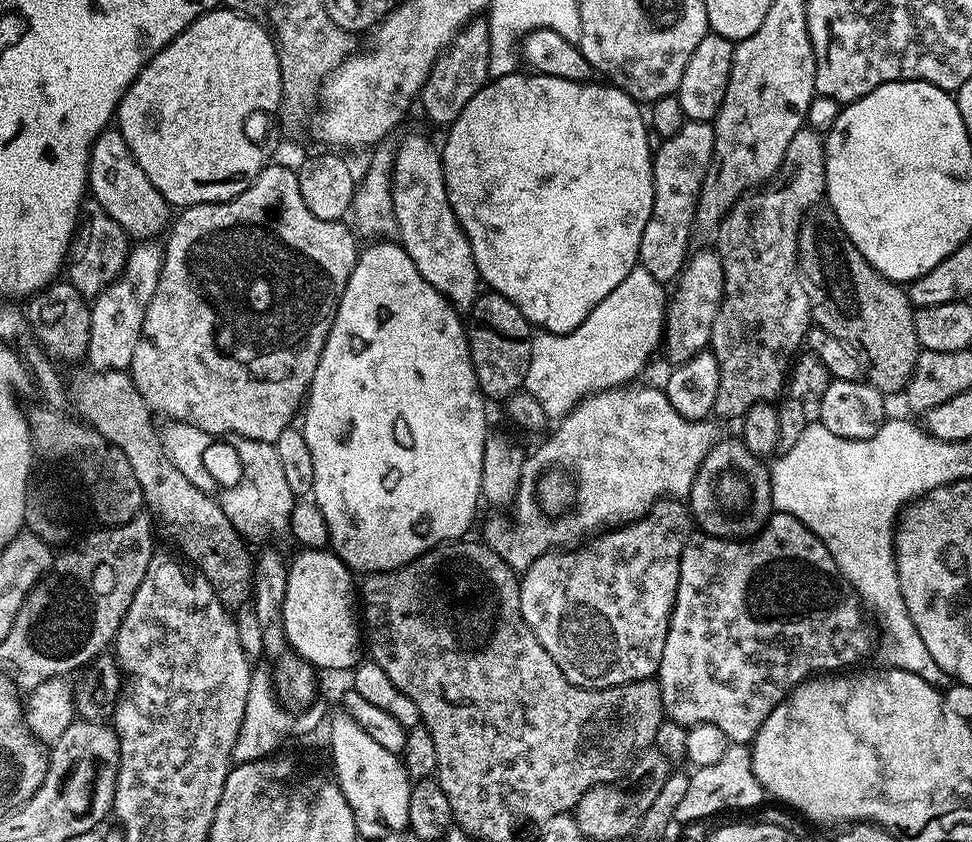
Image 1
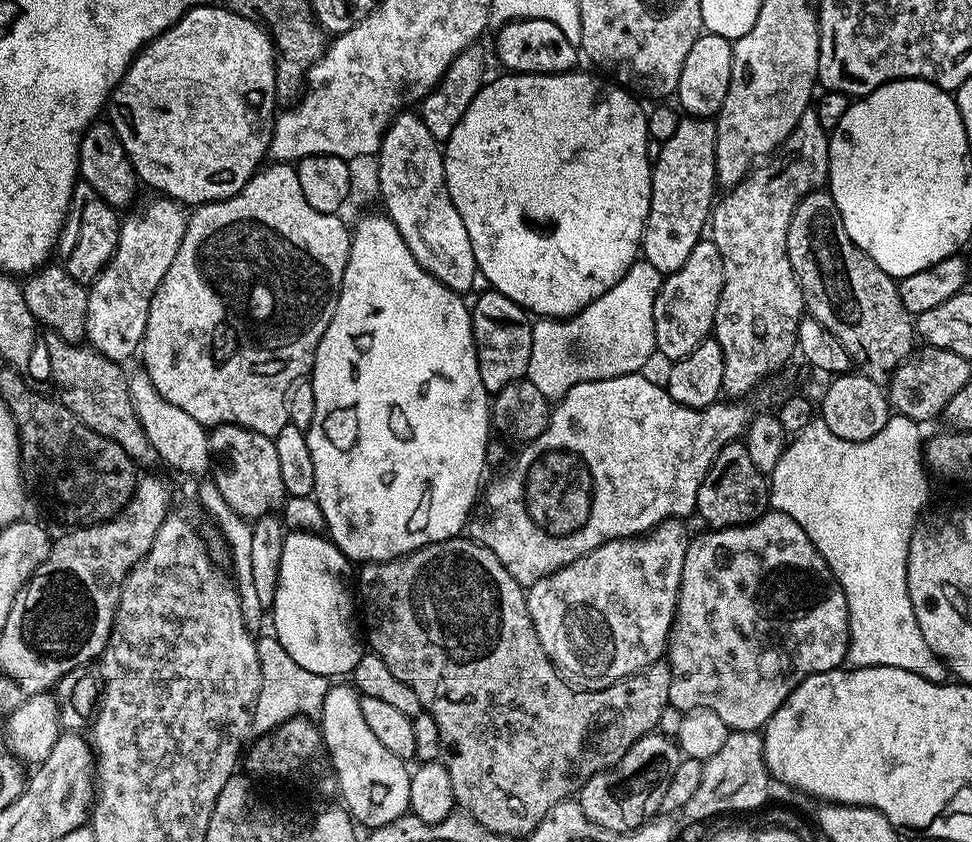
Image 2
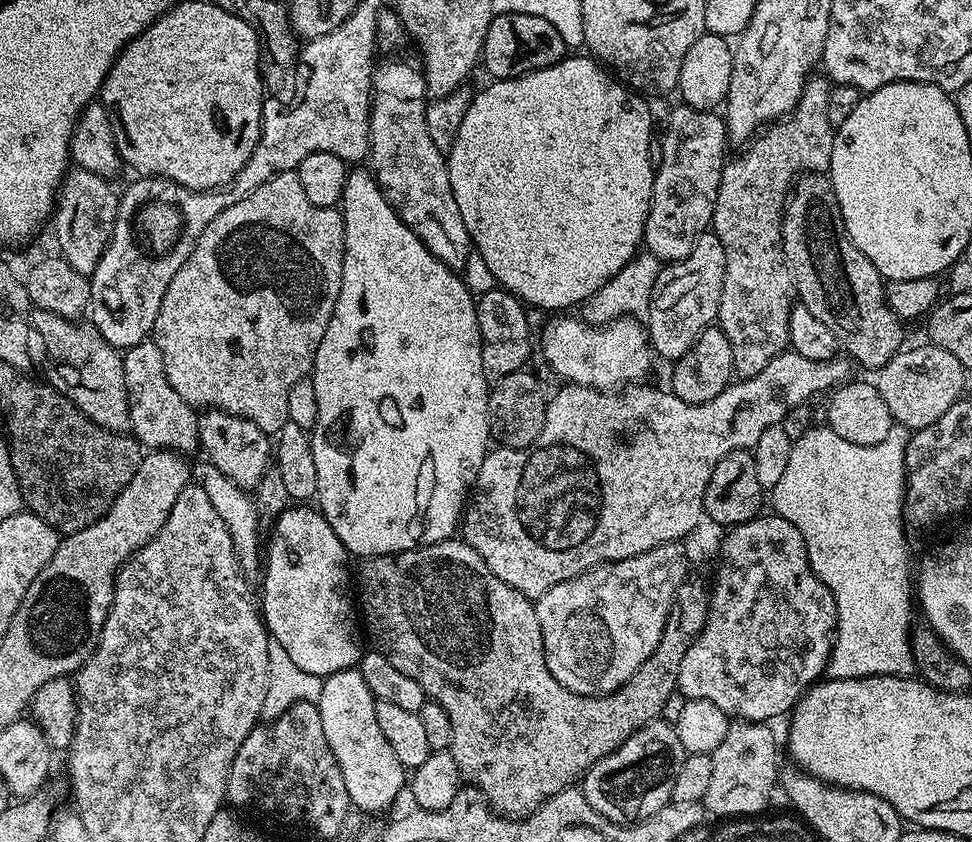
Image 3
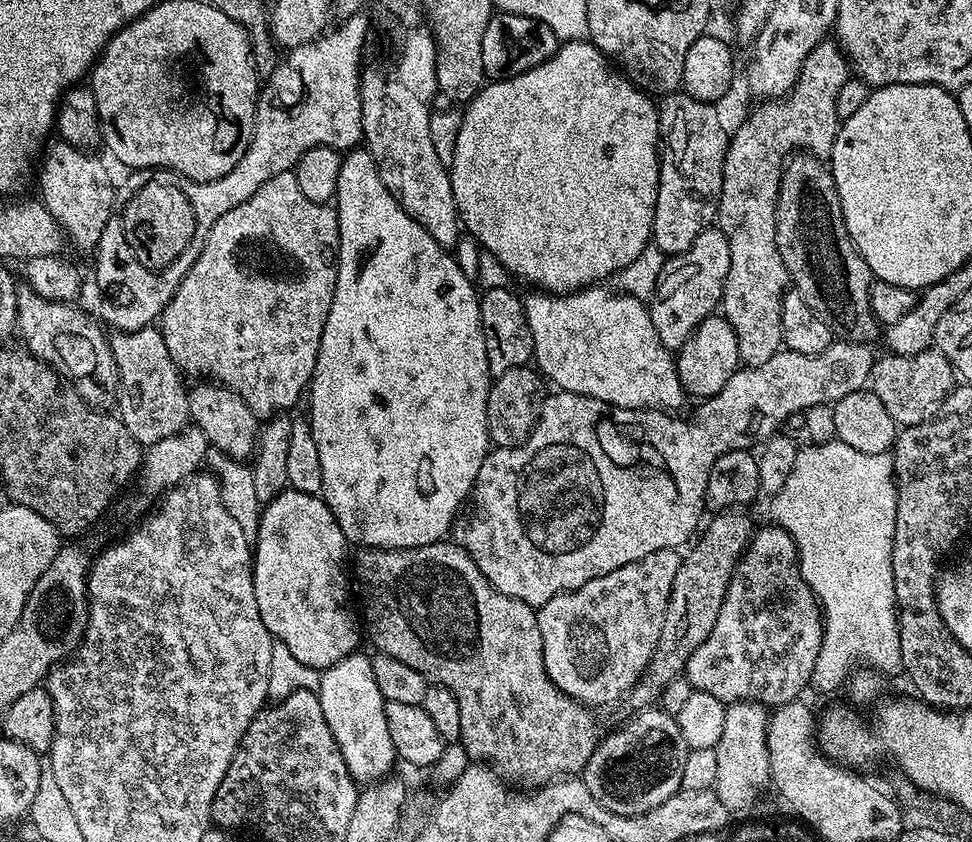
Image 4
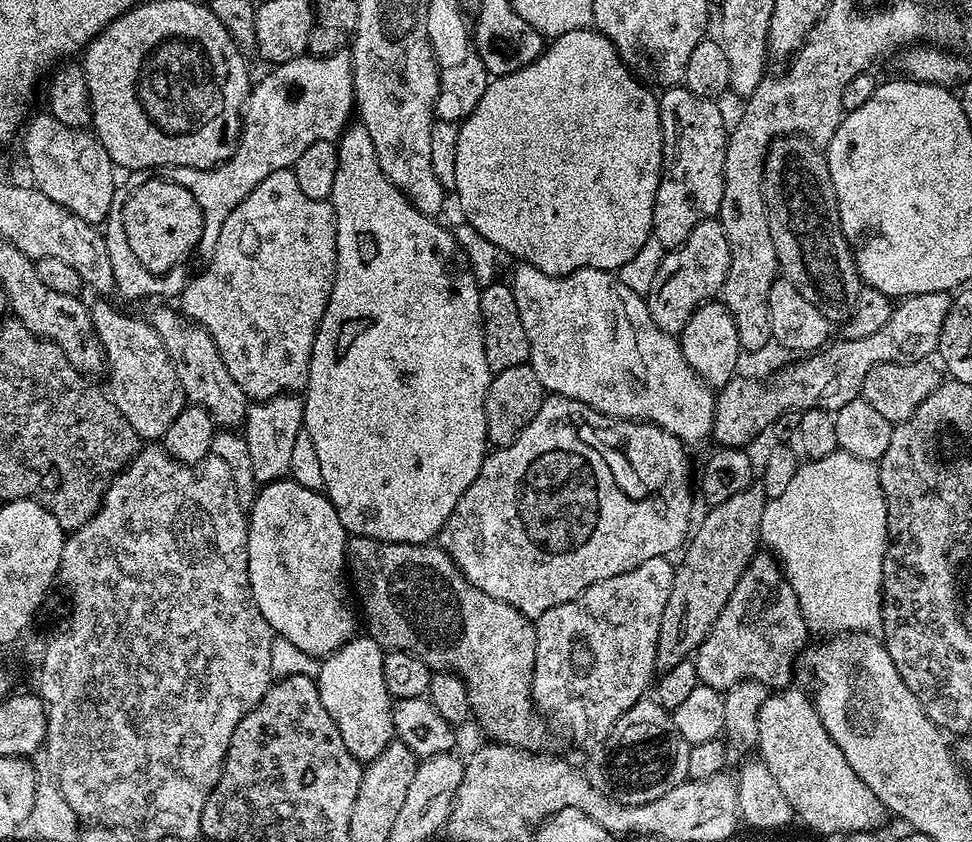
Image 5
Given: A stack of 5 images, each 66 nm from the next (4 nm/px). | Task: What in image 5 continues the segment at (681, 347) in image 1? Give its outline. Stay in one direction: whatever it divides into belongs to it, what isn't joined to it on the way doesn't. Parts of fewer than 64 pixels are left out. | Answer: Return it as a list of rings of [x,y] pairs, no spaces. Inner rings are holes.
[[[719,219],[704,220],[676,248],[665,251],[662,266],[647,294],[650,318],[658,330],[679,337],[681,330],[690,322],[694,310],[698,310],[709,300],[715,300],[724,291],[726,274],[730,270],[732,247],[726,242],[726,230],[722,230]]]

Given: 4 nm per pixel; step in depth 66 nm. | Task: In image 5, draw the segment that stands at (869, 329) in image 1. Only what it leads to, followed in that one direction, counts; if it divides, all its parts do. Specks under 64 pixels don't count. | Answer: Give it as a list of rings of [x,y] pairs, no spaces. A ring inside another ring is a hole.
[[[781,136],[774,140],[764,159],[764,201],[768,207],[770,238],[774,238],[774,254],[780,263],[783,279],[794,282],[794,286],[802,290],[802,295],[814,302],[833,325],[843,325],[854,310],[854,302],[858,302],[862,281],[848,240],[840,228],[838,198],[834,194],[828,158],[821,145],[807,136]]]

